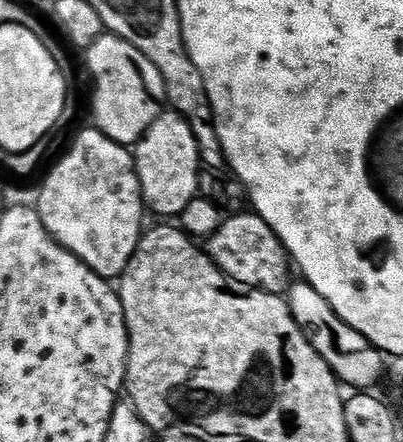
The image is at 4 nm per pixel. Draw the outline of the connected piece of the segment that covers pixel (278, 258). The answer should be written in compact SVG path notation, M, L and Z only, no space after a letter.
M245 210L239 216L227 215L220 230L208 241L208 255L228 278L249 288L259 288L268 294L285 297L290 291L292 261L280 238L253 211Z

